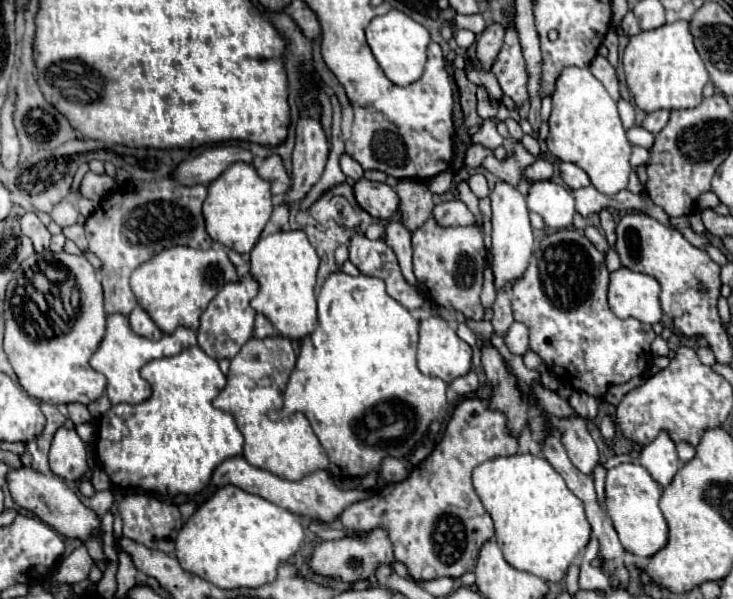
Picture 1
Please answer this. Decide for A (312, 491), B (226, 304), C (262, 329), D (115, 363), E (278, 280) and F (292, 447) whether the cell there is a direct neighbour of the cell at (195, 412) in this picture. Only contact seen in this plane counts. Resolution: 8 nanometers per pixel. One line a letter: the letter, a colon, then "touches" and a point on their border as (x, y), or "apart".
A: touches (220, 464)
B: touches (207, 353)
C: apart
D: touches (145, 380)
E: apart
F: touches (230, 415)

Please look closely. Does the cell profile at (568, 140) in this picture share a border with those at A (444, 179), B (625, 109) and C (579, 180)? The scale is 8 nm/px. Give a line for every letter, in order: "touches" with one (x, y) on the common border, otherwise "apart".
A: apart
B: touches (620, 116)
C: touches (578, 167)

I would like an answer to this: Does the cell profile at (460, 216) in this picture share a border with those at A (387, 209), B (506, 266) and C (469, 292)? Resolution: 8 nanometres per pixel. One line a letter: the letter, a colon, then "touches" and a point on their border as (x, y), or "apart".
A: apart
B: apart
C: touches (450, 226)

